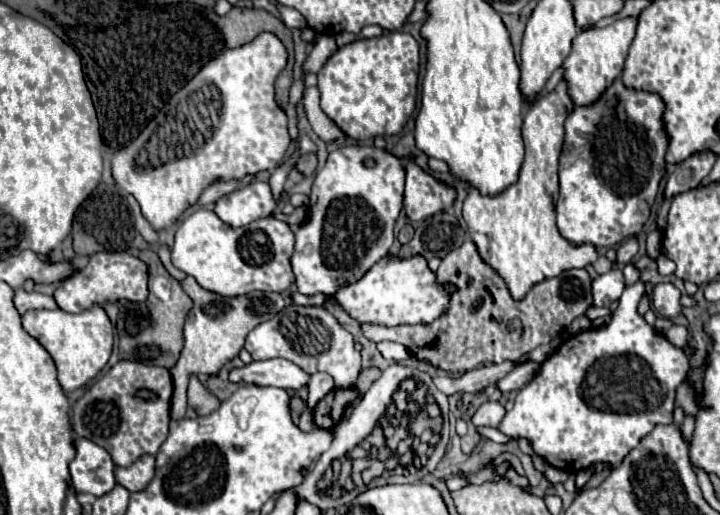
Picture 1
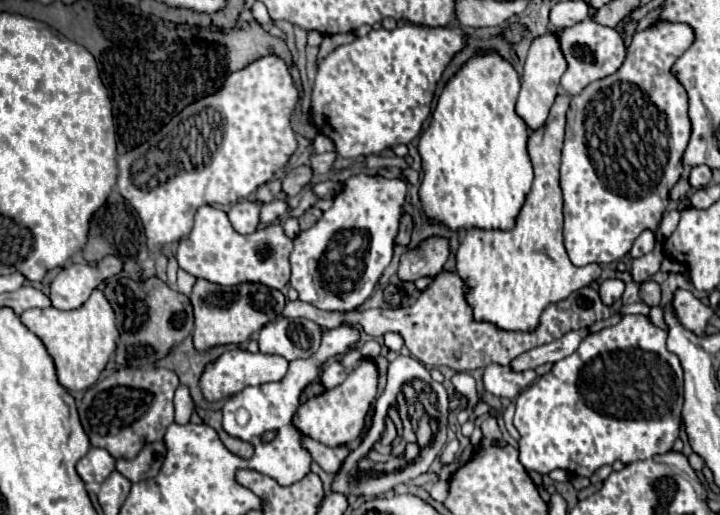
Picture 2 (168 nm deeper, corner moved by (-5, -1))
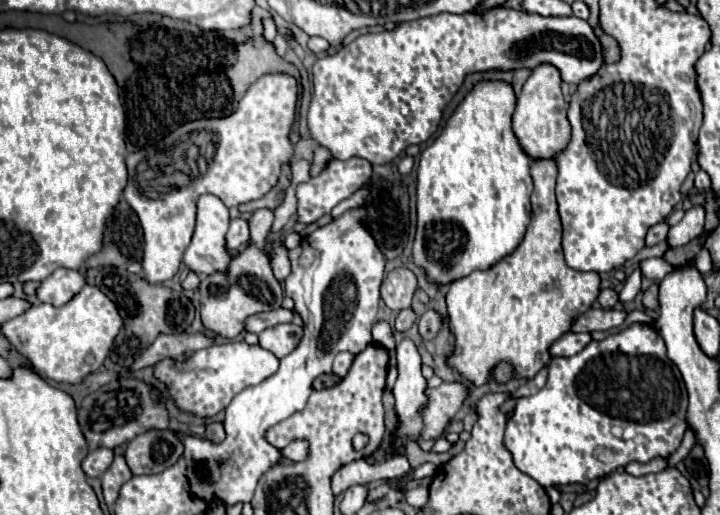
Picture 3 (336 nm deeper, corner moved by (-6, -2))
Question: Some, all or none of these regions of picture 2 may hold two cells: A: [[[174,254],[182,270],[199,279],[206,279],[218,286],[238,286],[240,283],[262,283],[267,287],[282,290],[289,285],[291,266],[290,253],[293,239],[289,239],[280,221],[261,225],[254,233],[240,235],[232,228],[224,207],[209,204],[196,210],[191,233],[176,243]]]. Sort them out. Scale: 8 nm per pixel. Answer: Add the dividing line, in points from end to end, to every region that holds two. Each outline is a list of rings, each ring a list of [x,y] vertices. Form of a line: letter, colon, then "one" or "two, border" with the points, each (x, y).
A: one

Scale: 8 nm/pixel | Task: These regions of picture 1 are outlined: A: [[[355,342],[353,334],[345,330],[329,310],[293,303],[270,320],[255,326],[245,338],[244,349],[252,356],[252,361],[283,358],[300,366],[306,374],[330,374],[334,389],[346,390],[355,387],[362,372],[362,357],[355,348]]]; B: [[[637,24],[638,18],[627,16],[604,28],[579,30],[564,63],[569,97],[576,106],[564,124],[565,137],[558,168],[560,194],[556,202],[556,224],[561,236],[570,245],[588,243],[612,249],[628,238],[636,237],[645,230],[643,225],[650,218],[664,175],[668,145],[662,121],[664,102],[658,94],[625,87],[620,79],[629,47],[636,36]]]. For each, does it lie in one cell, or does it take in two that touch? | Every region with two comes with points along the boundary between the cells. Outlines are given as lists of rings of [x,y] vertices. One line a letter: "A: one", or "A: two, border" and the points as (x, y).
A: one
B: two, border (619, 78), (593, 103), (589, 105), (576, 105)

